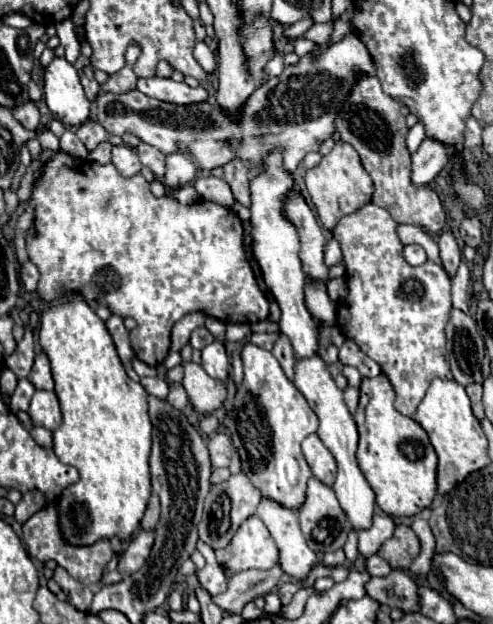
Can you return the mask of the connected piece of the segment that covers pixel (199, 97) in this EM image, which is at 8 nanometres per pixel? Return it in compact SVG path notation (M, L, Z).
M162 77L138 79L138 91L142 91L148 97L168 101L174 105L192 105L208 101L208 91L204 87L192 89L186 83L176 83L174 79L162 79Z

